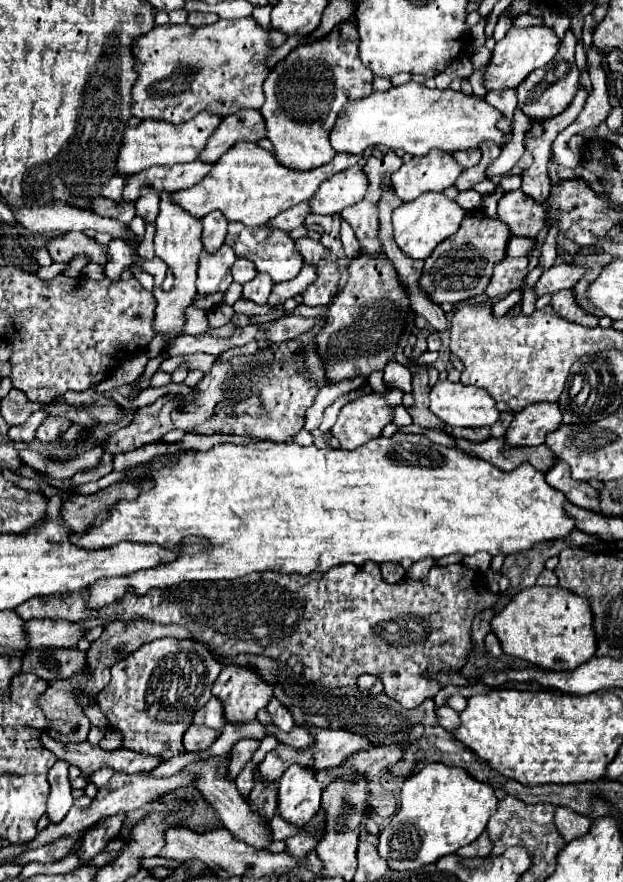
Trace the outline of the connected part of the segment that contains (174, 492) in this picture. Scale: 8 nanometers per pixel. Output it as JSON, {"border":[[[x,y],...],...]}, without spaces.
{"border":[[[397,431],[393,437],[377,437],[371,439],[369,443],[353,449],[353,451],[345,451],[345,449],[319,449],[315,445],[311,447],[301,447],[297,443],[265,443],[265,441],[257,441],[257,443],[247,443],[247,445],[235,445],[235,443],[219,443],[215,447],[211,447],[209,451],[177,451],[173,453],[175,463],[169,467],[161,467],[161,469],[147,469],[149,465],[145,463],[137,473],[129,473],[129,483],[137,483],[139,479],[153,479],[153,489],[143,491],[137,495],[137,499],[127,501],[121,499],[113,505],[113,509],[109,509],[109,517],[107,519],[97,519],[93,521],[93,525],[85,531],[85,533],[73,533],[69,537],[69,541],[81,549],[105,549],[105,547],[113,547],[121,541],[131,541],[131,543],[155,543],[159,547],[165,549],[175,549],[183,543],[185,537],[203,537],[207,539],[207,547],[201,547],[197,543],[189,543],[185,545],[185,549],[177,555],[175,561],[167,563],[167,565],[157,565],[145,571],[137,571],[125,577],[117,577],[117,579],[101,579],[97,583],[93,583],[87,591],[87,609],[101,609],[109,603],[121,601],[127,593],[135,593],[135,595],[145,595],[149,589],[167,589],[173,585],[179,585],[183,581],[217,581],[217,579],[237,579],[243,575],[249,575],[253,571],[281,571],[281,573],[301,573],[301,575],[309,575],[309,573],[325,573],[329,567],[333,565],[341,565],[341,563],[353,563],[353,565],[363,565],[365,561],[375,561],[375,563],[387,563],[387,561],[401,561],[405,557],[409,557],[411,561],[421,561],[425,557],[445,557],[451,553],[463,553],[463,555],[475,555],[479,551],[487,551],[491,555],[499,555],[499,553],[517,553],[517,551],[527,551],[533,545],[541,543],[541,541],[551,541],[551,539],[563,539],[567,537],[573,527],[575,521],[565,513],[563,505],[567,501],[567,497],[553,489],[547,481],[545,475],[541,471],[535,471],[533,465],[519,465],[517,469],[505,473],[497,467],[493,467],[491,463],[487,463],[485,459],[477,459],[477,457],[469,457],[465,453],[461,453],[459,449],[447,449],[447,447],[439,447],[437,443],[431,443],[425,435],[415,435],[415,433],[401,433]]]}

